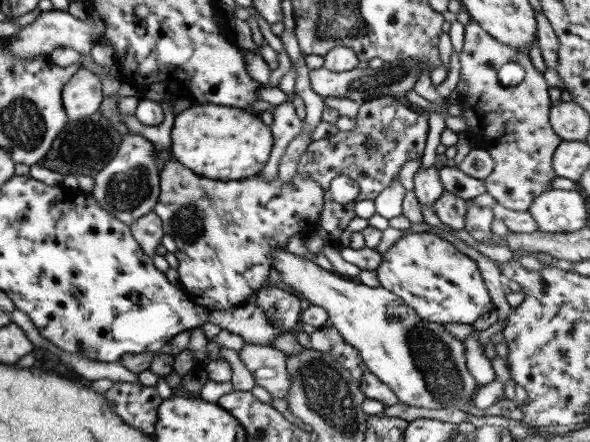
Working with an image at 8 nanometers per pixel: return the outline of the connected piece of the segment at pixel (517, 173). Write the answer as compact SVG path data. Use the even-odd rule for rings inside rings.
M473 20L465 25L464 47L462 47L459 55L460 80L464 81L468 90L460 95L459 100L460 111L462 111L459 116L468 125L464 132L472 137L470 143L472 143L473 149L486 149L494 160L494 169L484 179L486 193L490 193L498 204L508 209L529 211L534 198L551 189L550 183L557 176L552 168L553 154L562 142L550 123L550 108L552 108L553 103L549 99L549 87L544 80L543 73L534 68L529 59L529 53L513 49L497 41ZM508 62L520 64L526 71L524 81L513 88L502 86L498 80L499 69Z

